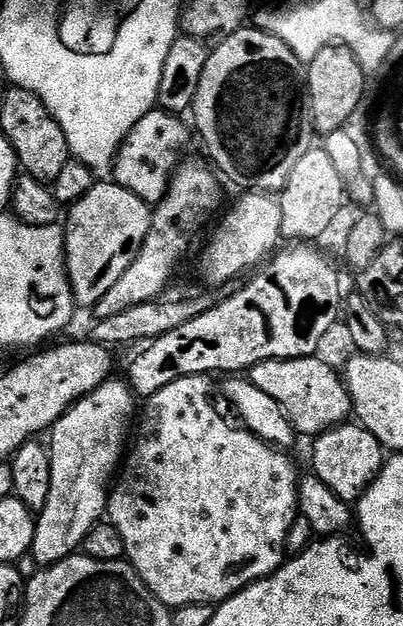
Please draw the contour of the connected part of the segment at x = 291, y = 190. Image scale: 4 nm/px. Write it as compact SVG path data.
M323 147L309 149L308 153L295 163L295 168L291 171L287 184L280 190L278 196L282 238L287 241L291 239L290 241L309 243L323 236L343 209L345 185L347 185L346 180L339 175L339 171L335 168L335 163L331 162L331 157L327 155L325 149Z

